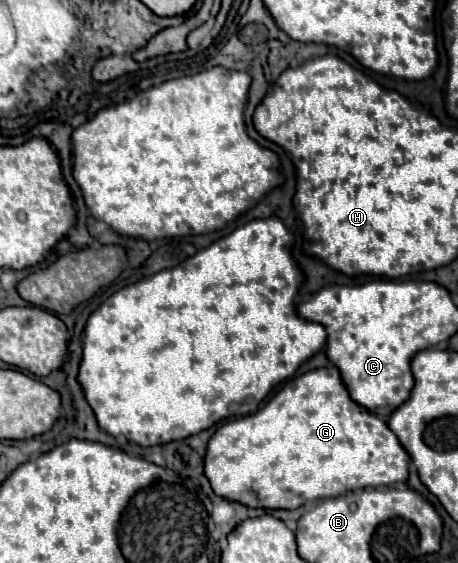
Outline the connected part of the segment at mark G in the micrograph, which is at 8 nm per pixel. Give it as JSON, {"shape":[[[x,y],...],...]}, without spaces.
{"shape":[[[326,366],[292,378],[254,414],[222,424],[210,438],[204,474],[216,496],[248,508],[294,510],[308,500],[334,498],[346,490],[378,488],[408,478],[408,456],[390,428],[374,414],[354,404],[340,380],[338,368]]]}

